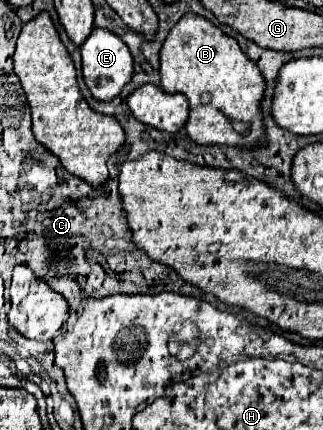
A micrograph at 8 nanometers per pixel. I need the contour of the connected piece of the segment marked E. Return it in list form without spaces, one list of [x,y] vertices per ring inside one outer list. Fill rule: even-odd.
[[[94,29],[86,39],[86,43],[82,45],[82,75],[96,101],[106,103],[118,97],[122,87],[130,83],[134,75],[134,61],[124,41],[106,29]]]

